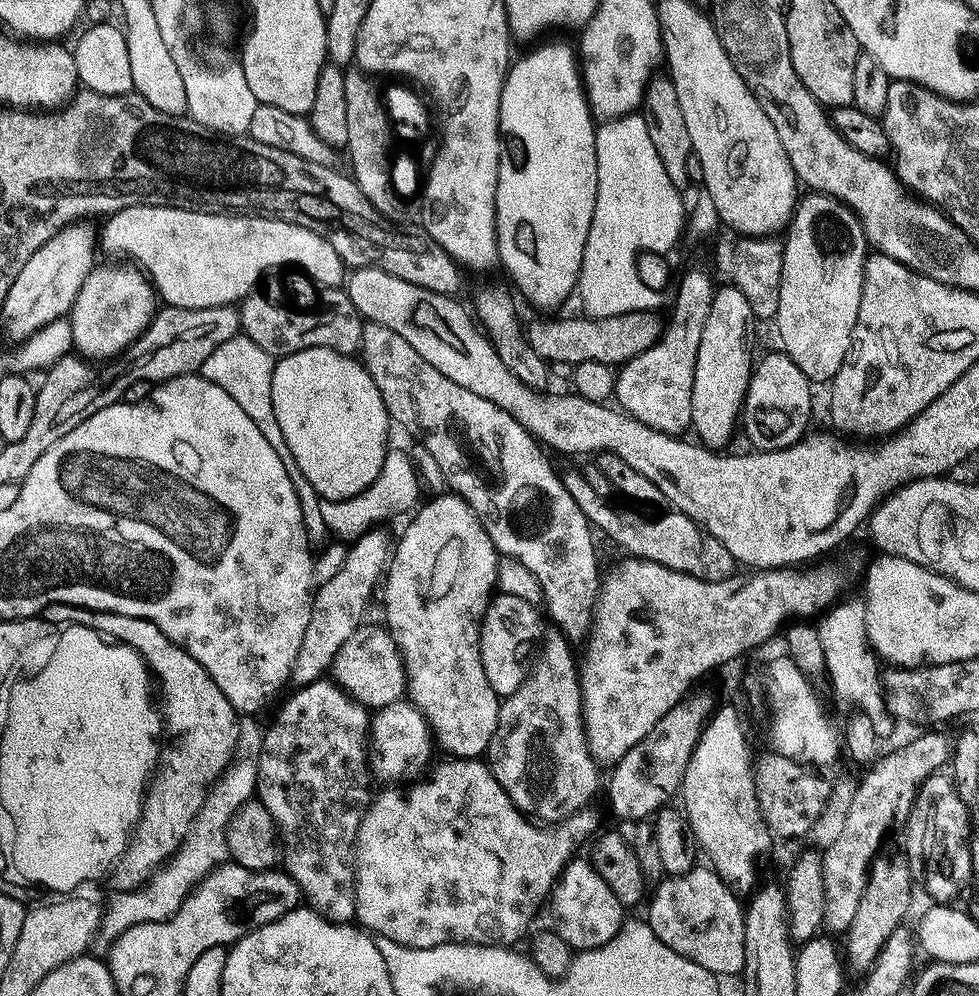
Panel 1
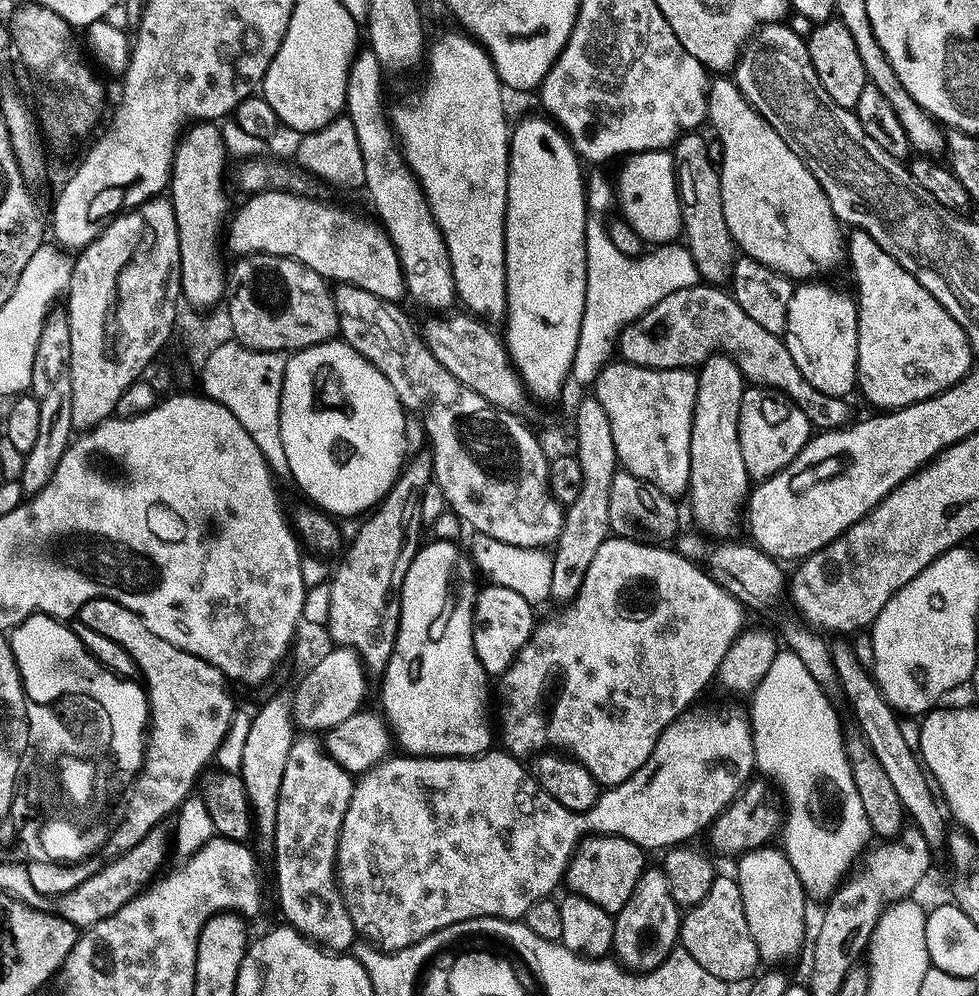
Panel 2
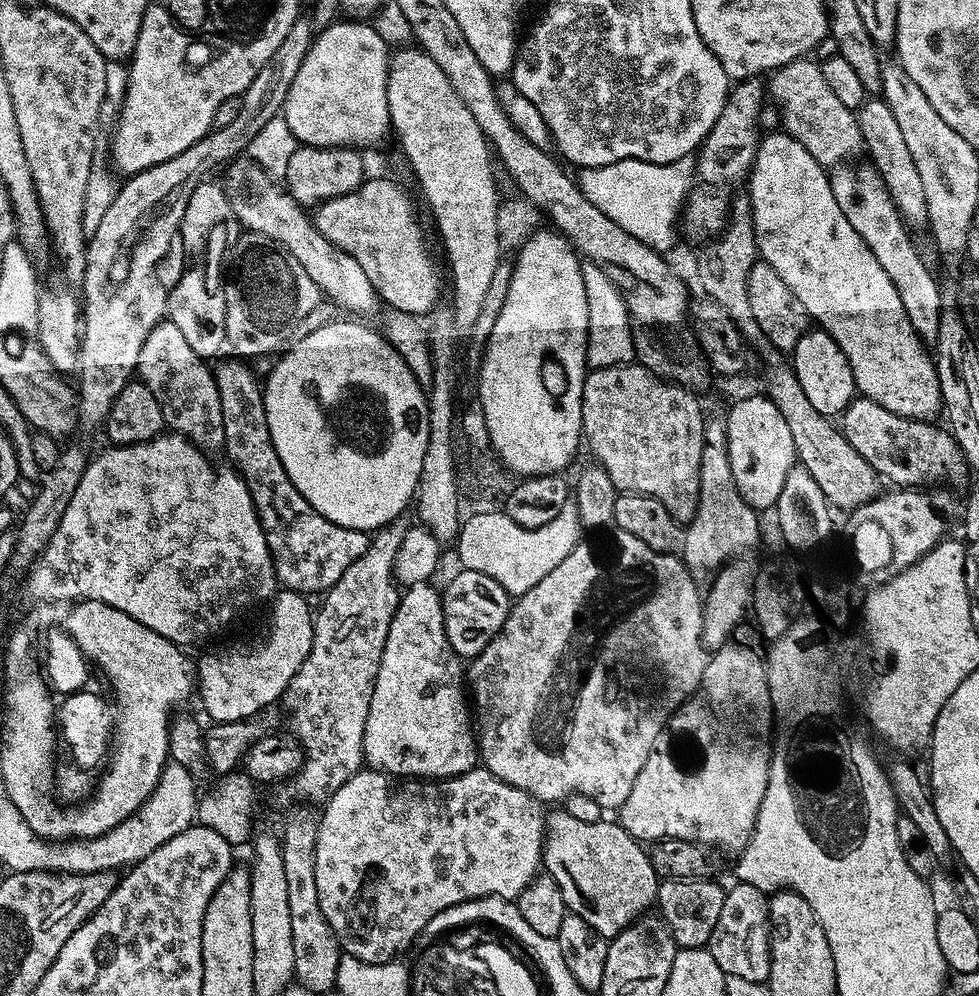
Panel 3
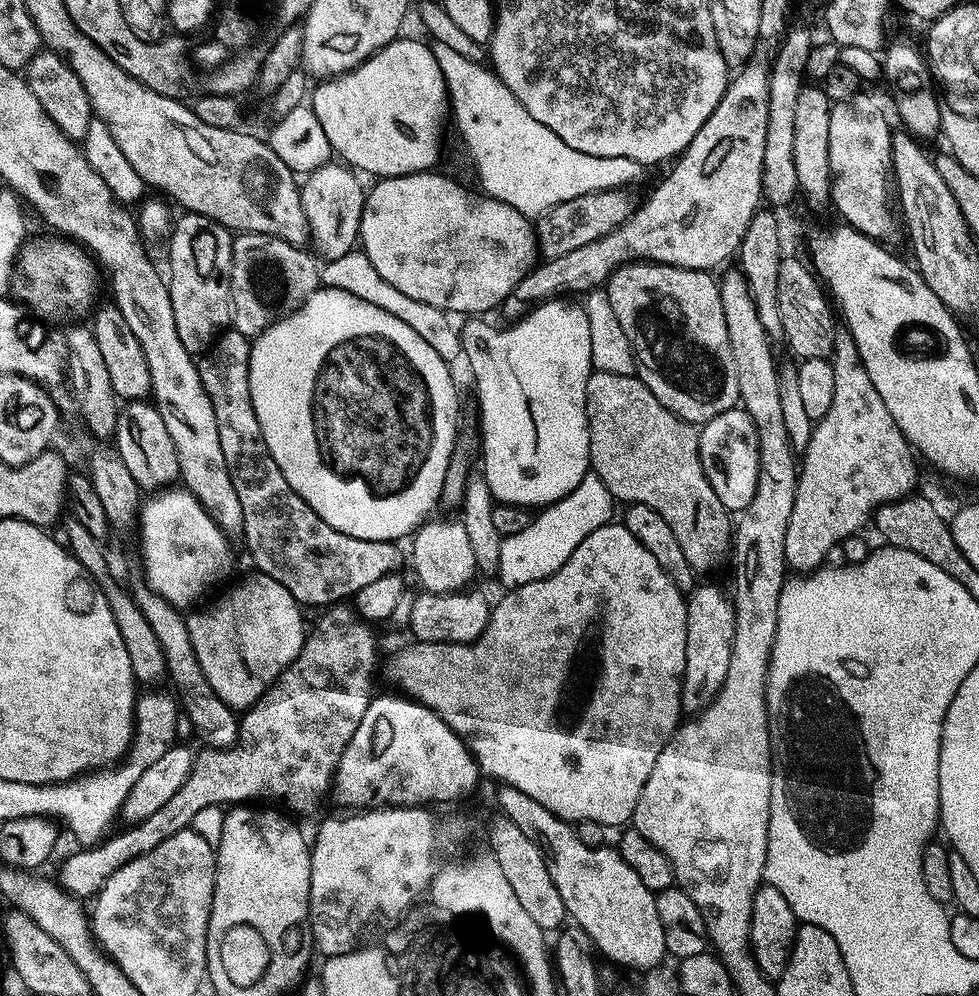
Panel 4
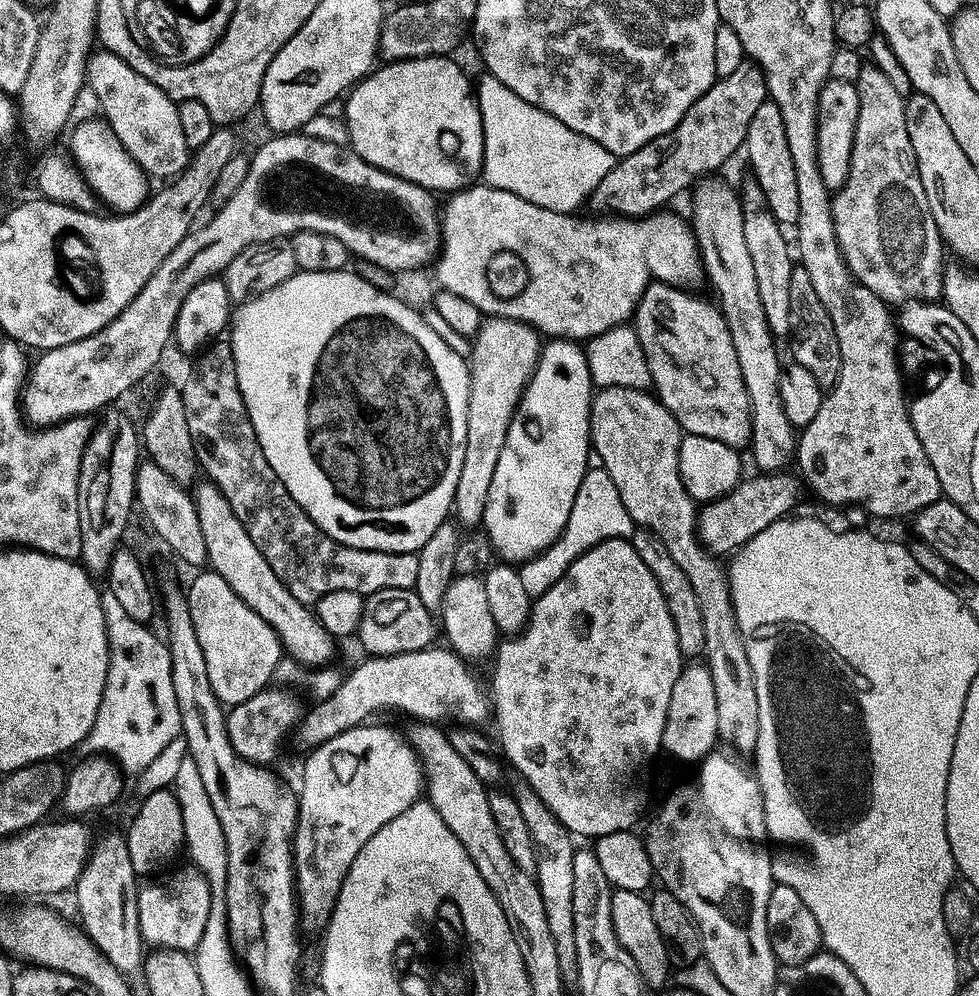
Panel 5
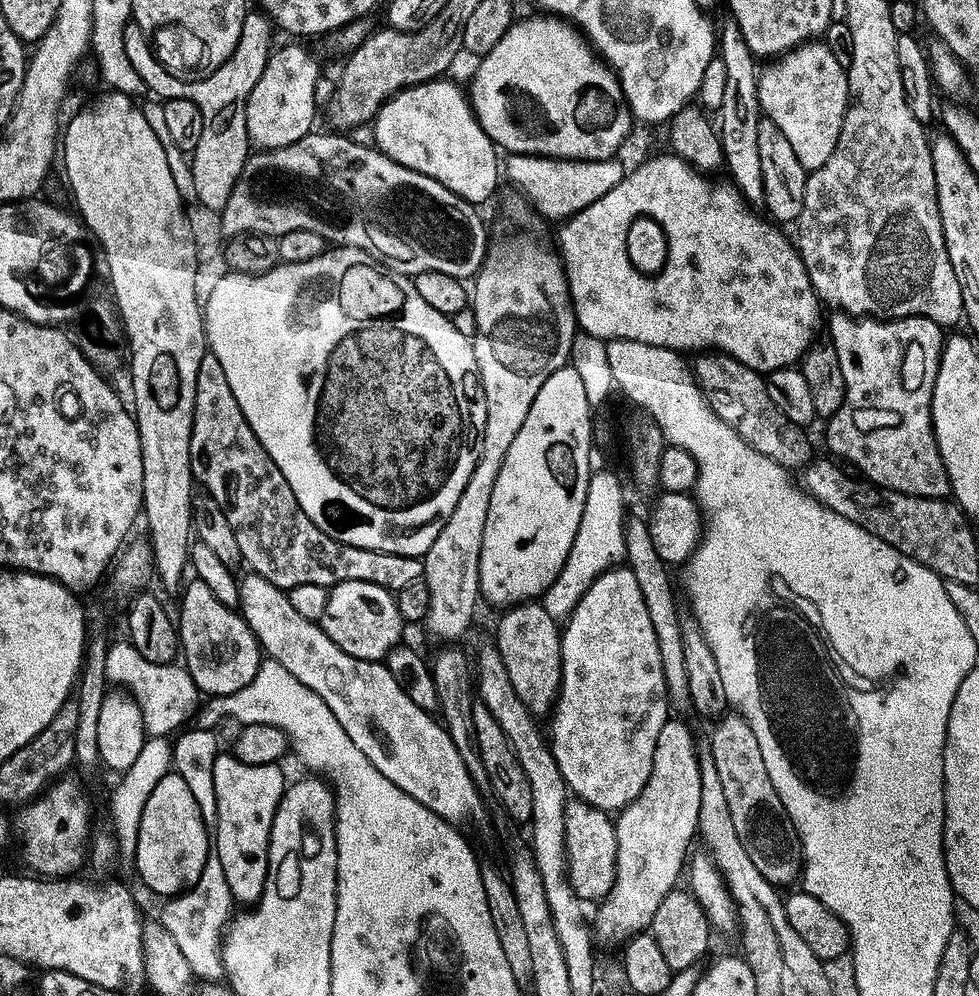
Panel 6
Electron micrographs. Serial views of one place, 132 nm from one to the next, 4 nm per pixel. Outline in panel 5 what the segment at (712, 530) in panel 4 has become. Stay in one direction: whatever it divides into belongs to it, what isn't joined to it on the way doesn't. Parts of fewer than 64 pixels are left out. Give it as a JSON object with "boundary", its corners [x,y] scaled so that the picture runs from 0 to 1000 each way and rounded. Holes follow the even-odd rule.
{"boundary":[[[618,390],[608,395],[605,403],[605,449],[608,457],[613,457],[613,462],[617,465],[616,473],[625,488],[628,497],[637,505],[637,510],[641,513],[641,518],[648,525],[654,526],[655,531],[668,535],[671,540],[680,548],[680,552],[684,552],[684,560],[688,560],[688,564],[693,564],[693,568],[697,568],[697,572],[701,576],[701,580],[705,580],[705,588],[709,588],[709,596],[713,596],[713,605],[717,608],[717,620],[721,624],[721,666],[729,681],[729,693],[733,695],[733,733],[735,734],[735,742],[742,748],[753,751],[756,755],[771,756],[774,749],[774,693],[770,685],[770,673],[766,669],[766,661],[762,657],[762,647],[758,641],[758,637],[754,633],[754,624],[749,612],[748,589],[744,586],[744,576],[739,566],[732,559],[720,550],[719,545],[715,542],[713,533],[713,507],[710,502],[705,500],[705,496],[701,492],[701,488],[697,484],[697,476],[695,475],[695,449],[699,443],[701,435],[696,430],[695,425],[688,420],[688,416],[684,416],[684,412],[680,412],[680,408],[675,406],[669,397],[663,396],[661,393],[652,390]]]}

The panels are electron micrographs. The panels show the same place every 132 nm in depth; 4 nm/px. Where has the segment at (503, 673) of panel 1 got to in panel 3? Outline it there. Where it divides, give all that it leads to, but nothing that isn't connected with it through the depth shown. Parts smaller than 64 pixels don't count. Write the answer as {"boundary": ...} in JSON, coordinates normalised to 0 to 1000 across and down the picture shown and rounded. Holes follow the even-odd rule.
{"boundary":[[[467,573],[467,578],[458,586],[458,591],[453,591],[454,628],[458,644],[463,656],[467,660],[475,659],[478,665],[491,659],[505,645],[505,641],[517,629],[517,620],[523,614],[524,599],[520,598],[505,580],[496,580],[496,576]]]}

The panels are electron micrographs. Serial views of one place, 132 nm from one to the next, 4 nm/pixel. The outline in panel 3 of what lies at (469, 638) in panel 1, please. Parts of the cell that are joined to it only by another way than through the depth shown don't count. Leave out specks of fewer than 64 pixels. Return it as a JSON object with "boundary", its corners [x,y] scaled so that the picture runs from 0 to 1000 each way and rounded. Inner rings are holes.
{"boundary":[[[436,585],[416,591],[412,595],[404,618],[400,622],[398,641],[394,641],[394,653],[390,657],[390,669],[386,673],[386,685],[382,689],[382,705],[378,705],[378,721],[374,725],[374,741],[372,742],[372,761],[381,772],[391,773],[401,781],[436,781],[441,785],[453,785],[462,782],[463,779],[483,775],[488,770],[491,757],[488,750],[488,735],[484,730],[484,719],[480,714],[480,703],[476,698],[475,680],[473,683],[470,680],[469,673],[462,671],[464,656],[454,628],[454,604],[450,595],[448,593],[444,594],[441,589],[440,585]]]}

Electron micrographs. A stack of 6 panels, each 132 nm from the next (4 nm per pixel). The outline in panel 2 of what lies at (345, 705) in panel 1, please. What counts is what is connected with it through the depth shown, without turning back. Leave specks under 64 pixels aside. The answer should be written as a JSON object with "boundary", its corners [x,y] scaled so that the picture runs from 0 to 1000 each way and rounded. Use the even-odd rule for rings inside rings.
{"boundary":[[[311,737],[300,743],[299,751],[296,753],[295,765],[292,768],[292,777],[288,782],[287,797],[284,799],[284,825],[282,826],[282,841],[280,844],[280,850],[282,850],[282,900],[286,903],[286,916],[290,919],[289,927],[293,931],[298,932],[304,938],[308,938],[314,944],[320,944],[326,952],[348,958],[359,957],[366,947],[362,924],[358,922],[355,911],[351,908],[351,901],[347,898],[343,883],[343,862],[345,861],[347,834],[349,833],[349,825],[353,825],[353,813],[358,811],[363,792],[362,779],[351,773],[345,765],[339,763],[332,751],[332,744],[326,738]]]}

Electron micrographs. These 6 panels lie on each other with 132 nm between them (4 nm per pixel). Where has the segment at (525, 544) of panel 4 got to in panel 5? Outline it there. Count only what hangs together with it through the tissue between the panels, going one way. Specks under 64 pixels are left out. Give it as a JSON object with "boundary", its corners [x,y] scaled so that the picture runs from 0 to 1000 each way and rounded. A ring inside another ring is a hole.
{"boundary":[[[603,472],[599,476],[594,484],[594,492],[590,492],[586,512],[582,512],[582,524],[571,542],[547,561],[540,562],[530,571],[534,590],[544,600],[551,600],[554,596],[561,594],[580,575],[580,569],[594,556],[599,556],[604,550],[609,550],[615,544],[630,541],[629,514],[625,511],[625,502],[627,506],[625,483],[620,477],[610,474]]]}

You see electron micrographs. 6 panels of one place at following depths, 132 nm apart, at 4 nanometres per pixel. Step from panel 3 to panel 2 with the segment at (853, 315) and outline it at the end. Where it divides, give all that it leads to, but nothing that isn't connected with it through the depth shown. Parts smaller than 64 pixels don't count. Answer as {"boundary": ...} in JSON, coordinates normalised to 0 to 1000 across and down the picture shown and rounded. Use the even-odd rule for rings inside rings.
{"boundary":[[[735,78],[735,80],[726,85],[723,90],[723,120],[729,132],[735,136],[735,145],[740,148],[740,165],[734,166],[737,187],[737,205],[741,208],[742,225],[745,227],[745,233],[748,236],[749,243],[753,250],[761,258],[772,260],[776,264],[780,264],[782,268],[789,269],[800,277],[804,277],[810,283],[825,283],[834,277],[837,273],[850,273],[858,264],[863,264],[864,261],[864,237],[861,237],[860,226],[855,221],[852,211],[848,207],[848,203],[844,199],[844,195],[840,191],[840,187],[836,183],[836,179],[831,179],[831,175],[823,167],[823,163],[815,155],[811,155],[811,151],[807,151],[807,147],[803,147],[800,139],[790,131],[777,118],[769,108],[764,105],[763,100],[756,94],[756,89],[752,87],[751,83],[744,78]]]}

